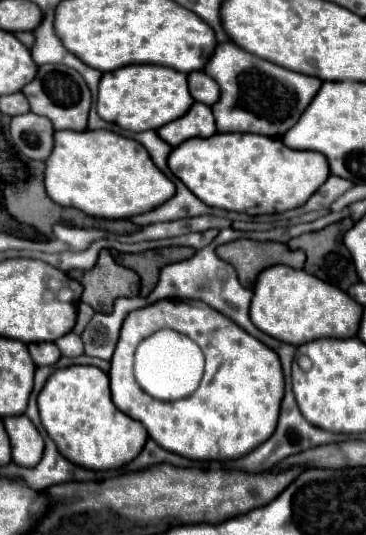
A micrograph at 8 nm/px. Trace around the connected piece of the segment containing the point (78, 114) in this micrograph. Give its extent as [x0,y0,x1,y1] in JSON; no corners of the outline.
[22,65,92,131]

